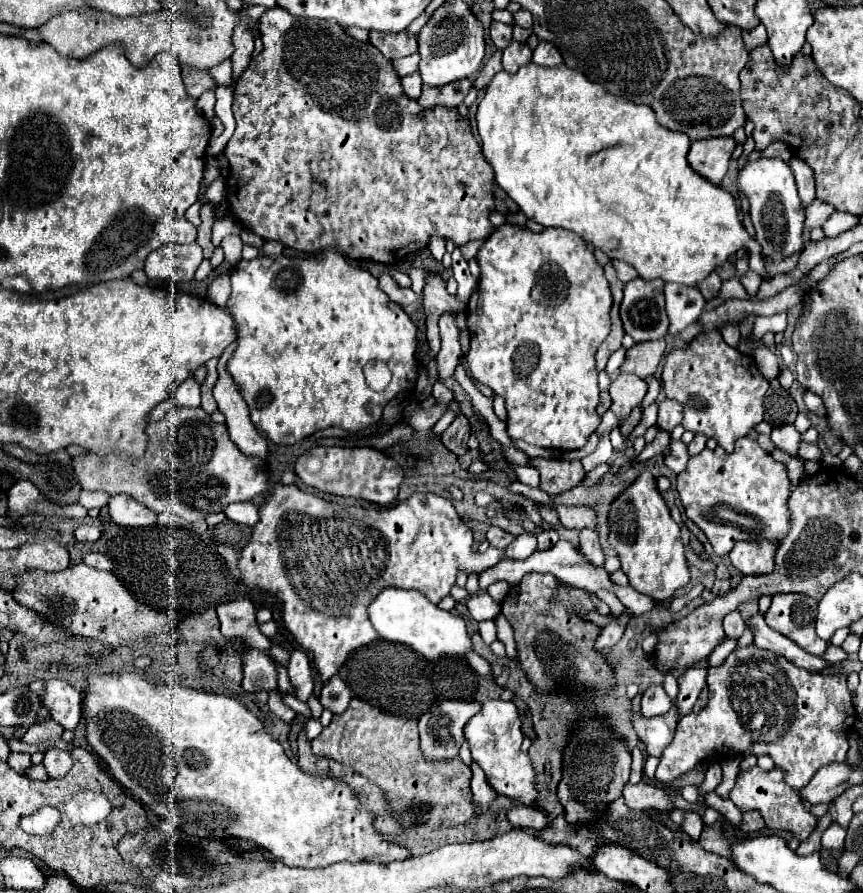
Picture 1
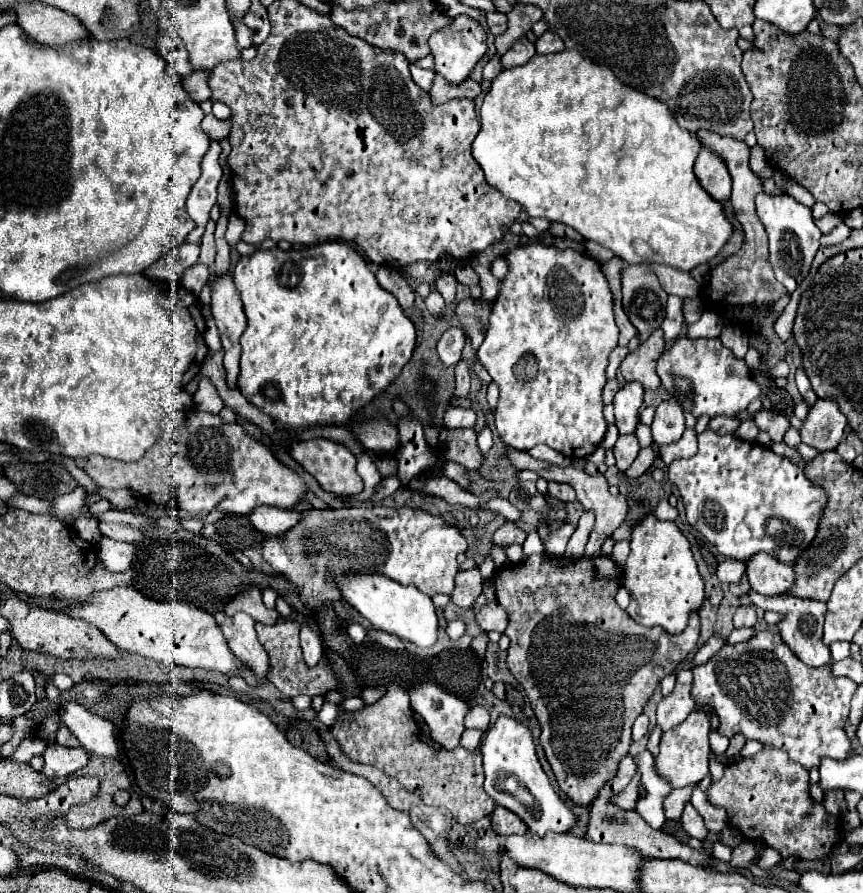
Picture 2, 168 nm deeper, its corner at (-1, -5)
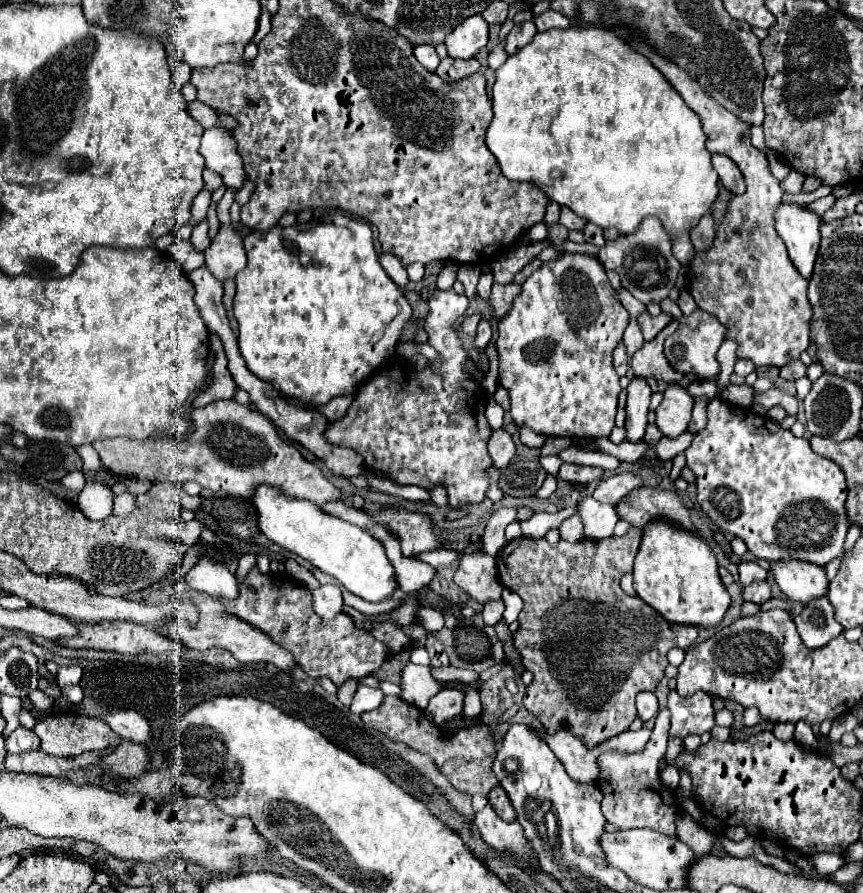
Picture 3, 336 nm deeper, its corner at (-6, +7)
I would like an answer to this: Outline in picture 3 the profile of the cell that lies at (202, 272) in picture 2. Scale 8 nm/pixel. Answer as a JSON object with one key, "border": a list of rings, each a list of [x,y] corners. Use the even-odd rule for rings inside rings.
{"border":[[[201,221],[199,225],[193,227],[193,233],[191,233],[191,245],[197,253],[205,253],[209,247],[211,247],[211,239],[207,235],[207,221]]]}

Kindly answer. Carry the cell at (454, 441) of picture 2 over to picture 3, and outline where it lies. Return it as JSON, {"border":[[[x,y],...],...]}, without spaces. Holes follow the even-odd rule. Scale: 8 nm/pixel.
{"border":[[[503,429],[493,431],[489,441],[487,441],[487,451],[489,451],[489,457],[493,461],[493,467],[497,467],[497,469],[507,467],[507,463],[515,455],[515,445],[513,445],[511,435]]]}

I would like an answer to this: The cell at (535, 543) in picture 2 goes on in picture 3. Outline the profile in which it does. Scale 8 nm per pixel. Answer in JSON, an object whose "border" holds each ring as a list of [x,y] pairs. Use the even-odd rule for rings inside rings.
{"border":[[[577,505],[571,506],[571,509],[561,509],[559,513],[535,513],[531,519],[521,523],[521,531],[525,537],[533,537],[533,539],[541,539],[547,529],[551,527],[559,527],[567,517],[576,513]]]}

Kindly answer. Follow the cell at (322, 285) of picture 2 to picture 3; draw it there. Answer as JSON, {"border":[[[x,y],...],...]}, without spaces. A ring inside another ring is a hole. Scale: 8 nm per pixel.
{"border":[[[331,211],[323,217],[301,227],[277,225],[267,233],[251,231],[243,237],[247,267],[235,277],[237,295],[233,307],[239,325],[239,351],[247,369],[271,383],[281,395],[293,397],[313,409],[339,395],[357,393],[359,385],[393,361],[395,345],[413,315],[403,289],[389,279],[377,261],[371,227],[341,211]],[[301,253],[311,257],[307,265],[301,265]]]}

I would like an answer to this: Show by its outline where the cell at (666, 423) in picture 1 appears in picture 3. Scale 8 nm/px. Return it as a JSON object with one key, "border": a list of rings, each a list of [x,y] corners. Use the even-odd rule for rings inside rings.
{"border":[[[671,383],[663,393],[663,401],[657,407],[657,427],[665,437],[679,437],[687,431],[691,421],[693,397],[685,387]]]}

